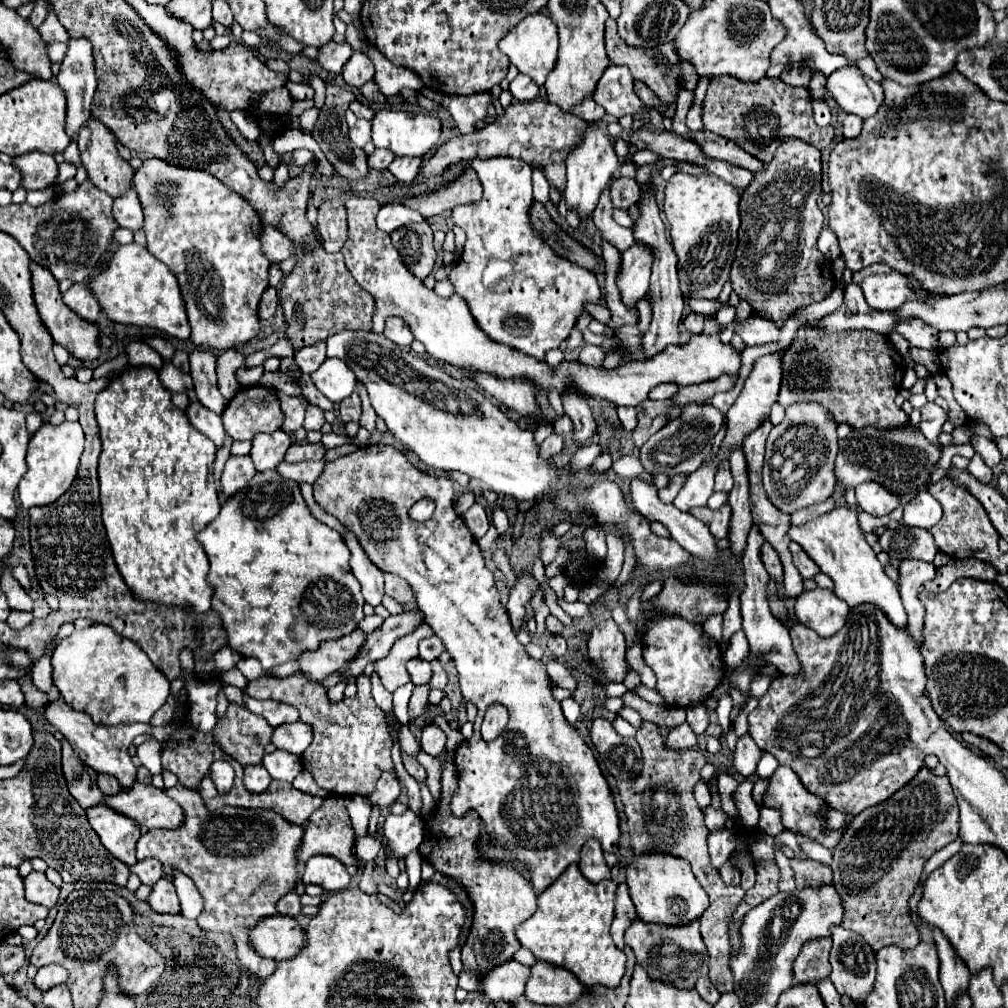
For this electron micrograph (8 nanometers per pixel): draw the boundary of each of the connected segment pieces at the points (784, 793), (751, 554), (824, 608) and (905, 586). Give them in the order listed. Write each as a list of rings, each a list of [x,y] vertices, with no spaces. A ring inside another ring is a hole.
[[[779,766],[775,770],[775,774],[771,776],[769,780],[769,790],[765,794],[765,806],[771,806],[771,808],[781,808],[783,812],[783,826],[791,832],[803,832],[811,838],[815,838],[819,844],[823,844],[825,848],[833,848],[837,846],[839,838],[841,838],[841,832],[833,832],[829,836],[823,836],[821,830],[823,830],[823,820],[819,818],[819,814],[823,812],[823,800],[819,796],[813,796],[803,784],[801,780],[797,780],[797,774],[789,768],[789,766]]]
[[[753,524],[747,536],[745,552],[743,552],[743,566],[745,566],[745,594],[741,594],[743,632],[747,634],[753,654],[767,654],[767,664],[775,664],[785,676],[797,676],[797,672],[801,672],[801,662],[797,660],[797,654],[791,646],[789,630],[769,610],[769,602],[767,602],[769,574],[765,572],[765,566],[761,564],[761,544],[765,544],[765,538],[757,530],[757,524]]]
[[[805,590],[795,598],[795,618],[823,638],[839,632],[847,616],[849,606],[833,590]]]
[[[903,560],[899,566],[899,592],[907,612],[908,630],[919,647],[923,644],[923,614],[925,609],[918,595],[923,584],[935,576],[935,566],[923,560]]]

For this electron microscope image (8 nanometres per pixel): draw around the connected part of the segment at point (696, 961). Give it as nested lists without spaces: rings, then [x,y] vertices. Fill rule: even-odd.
[[[633,920],[633,924],[625,930],[625,944],[635,952],[637,964],[641,964],[651,978],[663,980],[669,984],[675,984],[677,988],[693,988],[695,980],[699,976],[709,974],[709,966],[705,964],[705,958],[709,960],[709,952],[701,940],[699,932],[699,920],[693,920],[693,924],[681,924],[681,926],[665,926],[665,924],[645,924],[643,920]]]

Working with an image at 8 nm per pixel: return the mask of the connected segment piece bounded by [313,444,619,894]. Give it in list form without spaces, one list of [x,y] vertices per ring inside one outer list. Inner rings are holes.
[[[387,444],[361,447],[353,454],[327,462],[313,484],[315,502],[357,536],[369,560],[373,560],[379,570],[397,574],[411,584],[425,622],[441,638],[445,650],[453,658],[463,698],[471,700],[479,710],[473,738],[465,740],[455,750],[459,790],[451,800],[453,814],[461,816],[471,808],[477,810],[487,836],[501,848],[515,854],[515,858],[527,868],[535,894],[541,894],[565,872],[569,864],[579,862],[579,850],[589,838],[597,838],[603,844],[603,850],[615,852],[619,842],[619,816],[593,750],[565,720],[559,702],[551,696],[545,664],[531,658],[525,652],[525,646],[517,642],[509,616],[501,606],[493,572],[485,568],[485,558],[477,540],[465,526],[463,518],[453,510],[453,494],[455,484],[451,478],[417,470],[403,452]],[[419,498],[435,500],[437,508],[427,522],[415,522],[409,518],[409,508]],[[495,702],[503,702],[509,710],[509,724],[499,738],[485,742],[481,738],[481,720],[485,710]]]

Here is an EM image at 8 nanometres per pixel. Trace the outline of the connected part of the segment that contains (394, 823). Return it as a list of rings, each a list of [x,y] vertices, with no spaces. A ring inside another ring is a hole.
[[[407,808],[401,816],[387,816],[383,826],[385,840],[397,858],[407,856],[423,842],[423,828],[425,820],[411,808]]]

